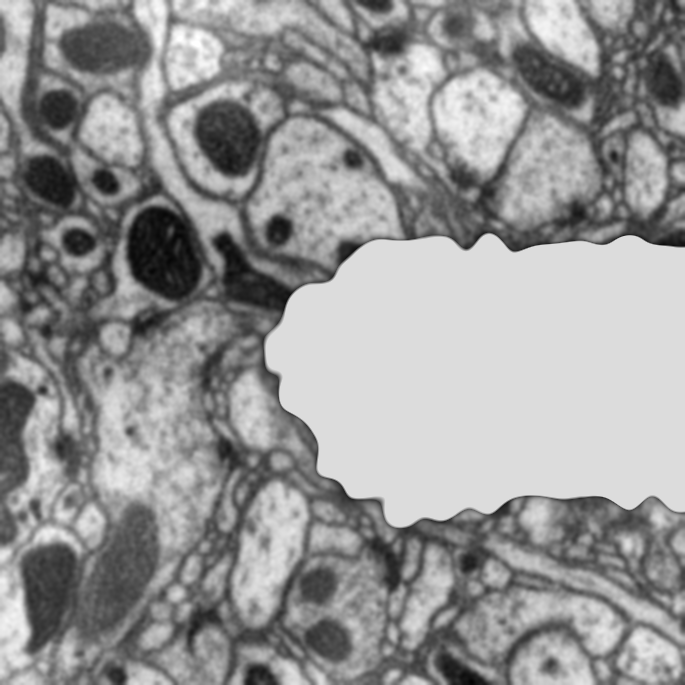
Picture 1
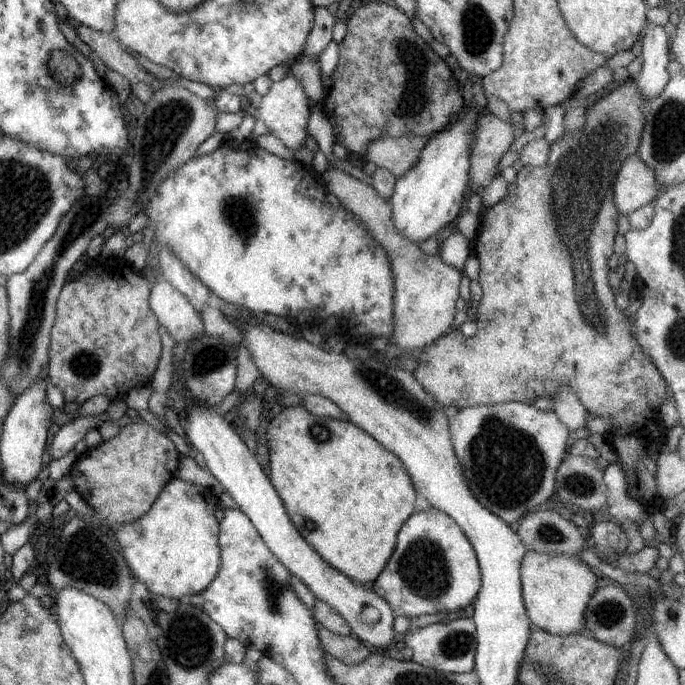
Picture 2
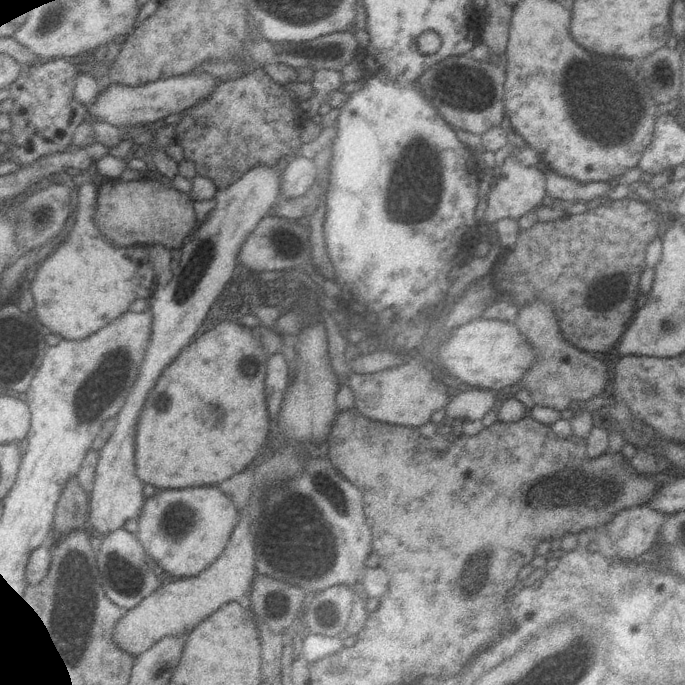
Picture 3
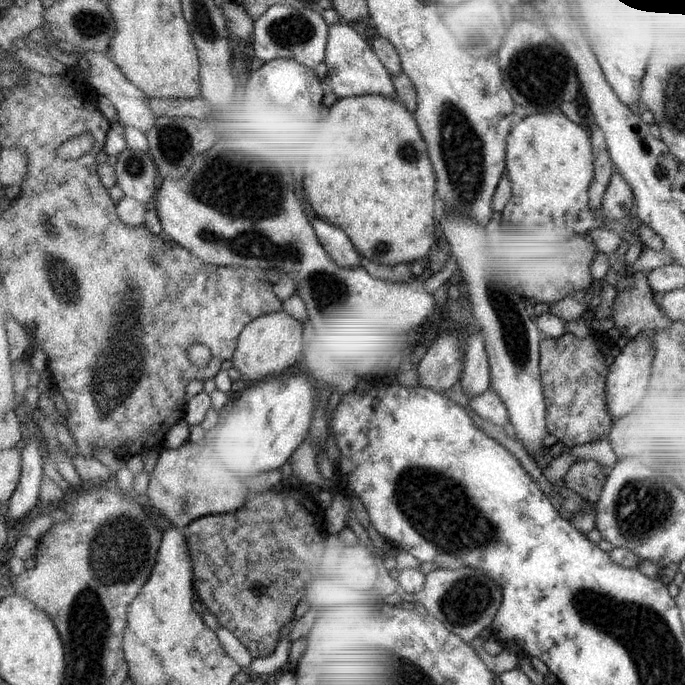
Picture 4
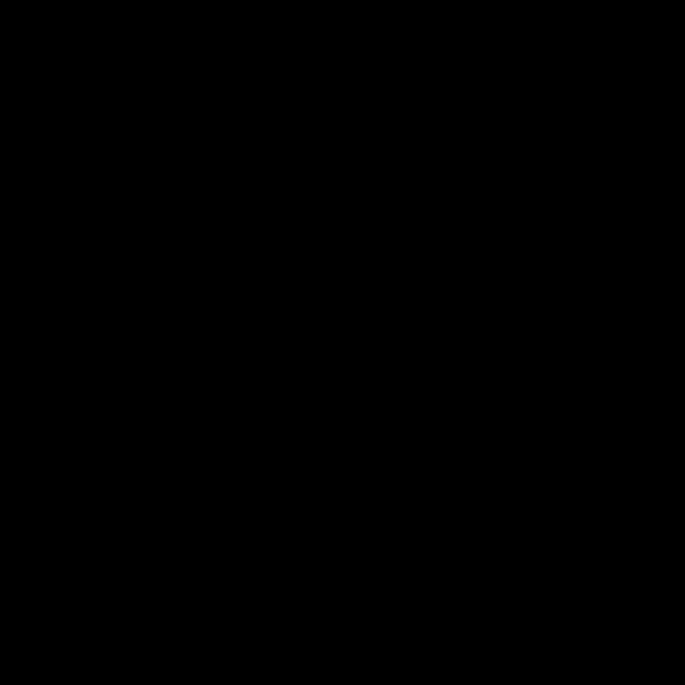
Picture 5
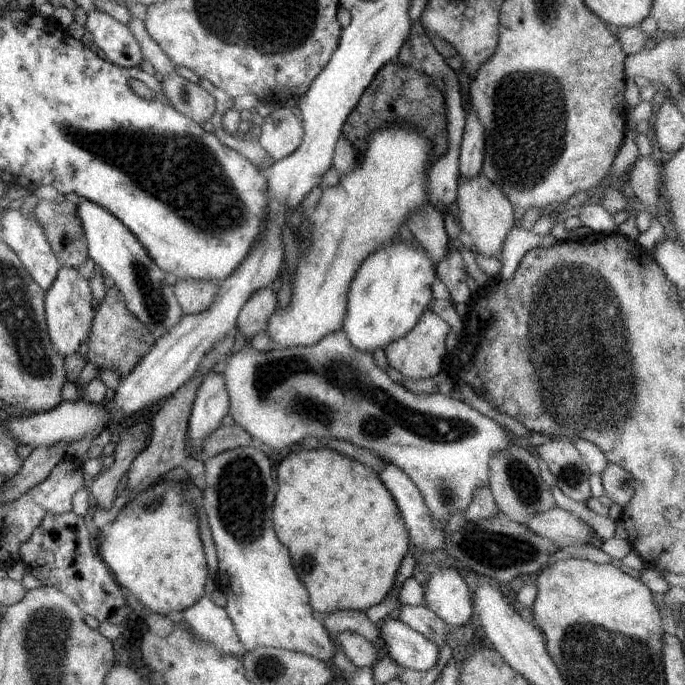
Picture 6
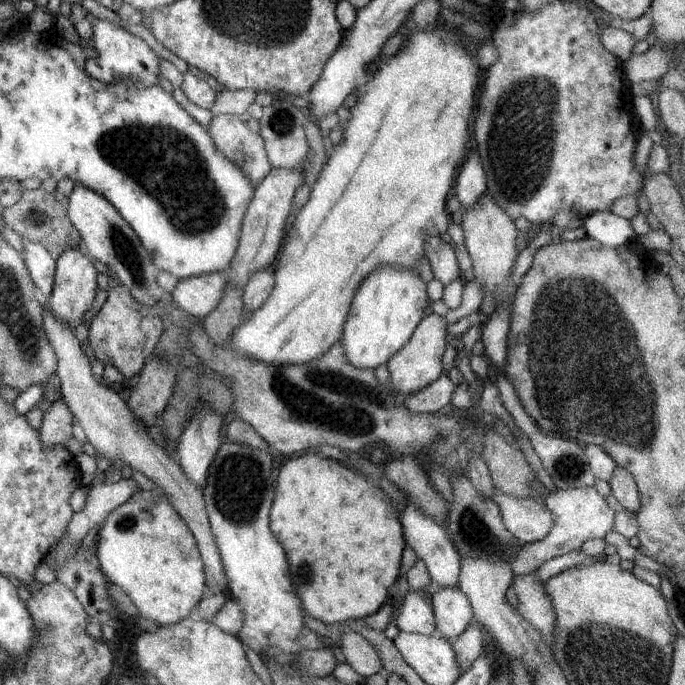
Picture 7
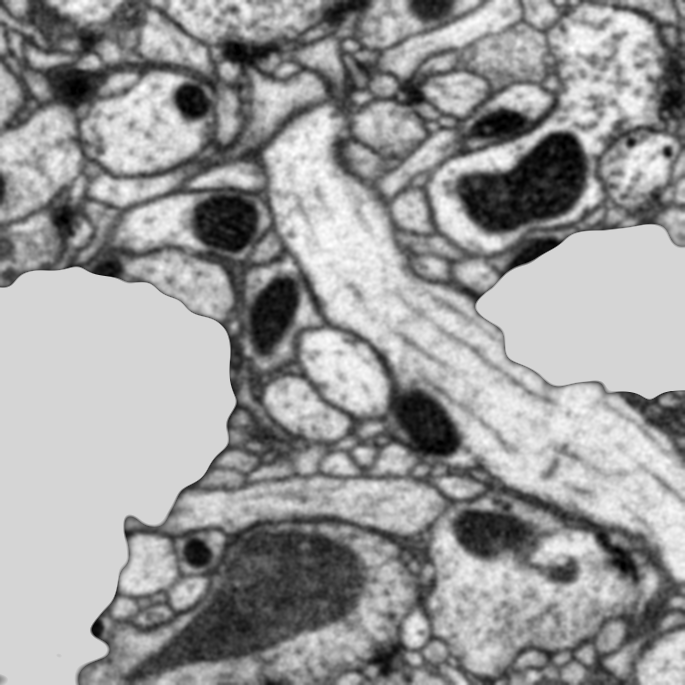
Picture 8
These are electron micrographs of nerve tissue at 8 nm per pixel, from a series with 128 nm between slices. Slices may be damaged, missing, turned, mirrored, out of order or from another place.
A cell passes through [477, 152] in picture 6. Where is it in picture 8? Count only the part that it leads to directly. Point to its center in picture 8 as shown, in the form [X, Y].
[457, 487]

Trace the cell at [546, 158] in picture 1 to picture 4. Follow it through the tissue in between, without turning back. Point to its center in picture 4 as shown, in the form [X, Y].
[572, 265]

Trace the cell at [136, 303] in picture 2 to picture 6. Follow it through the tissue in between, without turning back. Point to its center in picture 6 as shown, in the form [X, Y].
[116, 341]

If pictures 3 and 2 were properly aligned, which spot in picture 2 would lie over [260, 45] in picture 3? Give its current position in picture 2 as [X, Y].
[41, 277]

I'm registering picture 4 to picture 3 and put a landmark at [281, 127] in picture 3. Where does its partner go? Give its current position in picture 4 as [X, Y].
[551, 425]

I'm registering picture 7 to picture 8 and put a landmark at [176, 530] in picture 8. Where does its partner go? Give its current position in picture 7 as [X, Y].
[549, 484]

